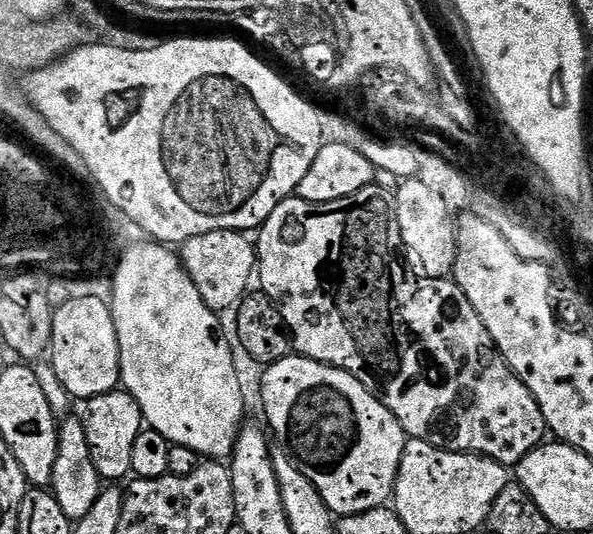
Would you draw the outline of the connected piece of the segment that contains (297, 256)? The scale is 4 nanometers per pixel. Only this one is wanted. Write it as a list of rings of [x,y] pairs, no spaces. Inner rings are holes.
[[[373,185],[364,187],[350,197],[342,197],[329,203],[315,203],[299,197],[284,199],[278,205],[278,209],[274,209],[274,213],[270,213],[270,217],[258,228],[259,235],[260,239],[255,240],[258,287],[260,283],[259,290],[266,297],[270,297],[278,313],[282,313],[295,354],[342,369],[358,381],[362,381],[362,385],[366,385],[366,389],[374,392],[386,405],[386,409],[394,413],[408,439],[421,439],[442,448],[443,451],[479,453],[509,469],[515,468],[534,448],[545,442],[546,428],[538,401],[534,401],[530,389],[526,389],[526,385],[512,372],[510,365],[494,345],[490,329],[482,325],[482,317],[478,317],[474,305],[470,305],[463,289],[448,277],[438,279],[438,285],[434,285],[434,279],[426,278],[426,285],[422,285],[422,277],[419,274],[404,275],[404,259],[400,256],[404,243],[399,231],[396,197],[391,190],[383,191],[379,185]]]

